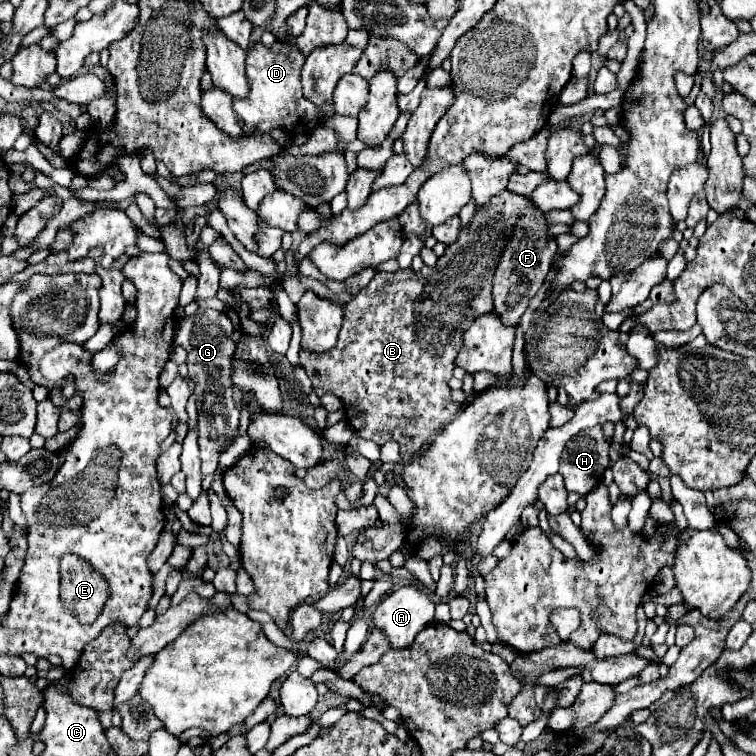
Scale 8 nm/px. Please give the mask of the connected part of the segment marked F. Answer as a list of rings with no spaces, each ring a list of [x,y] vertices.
[[[531,205],[527,211],[523,211],[511,235],[511,241],[505,245],[503,255],[499,259],[499,267],[493,279],[493,313],[499,315],[499,319],[503,319],[503,323],[509,327],[521,321],[521,315],[525,313],[529,301],[541,289],[545,275],[551,269],[553,257],[557,253],[557,241],[549,235],[547,229],[547,215],[535,205]]]

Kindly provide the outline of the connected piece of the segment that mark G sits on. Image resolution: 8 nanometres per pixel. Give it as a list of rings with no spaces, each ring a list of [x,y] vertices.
[[[199,309],[193,317],[181,317],[173,343],[187,351],[189,377],[195,383],[197,411],[199,411],[199,451],[201,451],[201,473],[211,475],[217,469],[225,439],[231,437],[239,427],[239,411],[233,403],[233,357],[235,341],[231,339],[233,323],[227,315],[215,309]]]

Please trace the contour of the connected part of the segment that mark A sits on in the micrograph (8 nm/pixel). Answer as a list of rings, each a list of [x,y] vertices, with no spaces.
[[[403,585],[377,605],[371,619],[373,619],[373,629],[381,631],[393,649],[403,649],[411,647],[415,635],[433,623],[433,613],[435,613],[435,603],[429,599],[425,591],[413,585]]]

